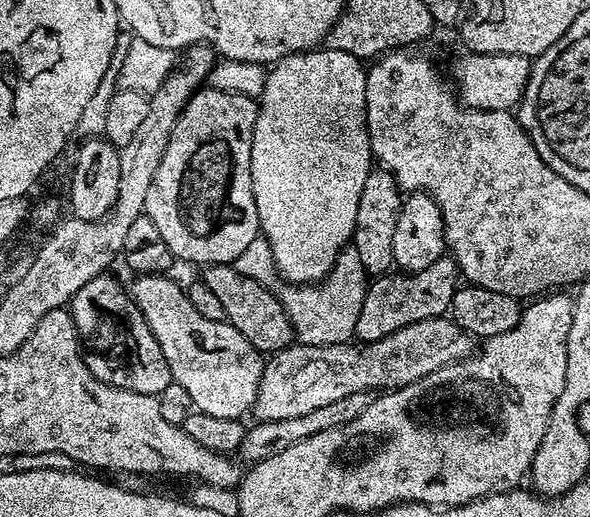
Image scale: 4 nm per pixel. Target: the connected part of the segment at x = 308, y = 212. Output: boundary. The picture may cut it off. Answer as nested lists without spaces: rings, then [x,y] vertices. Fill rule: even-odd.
[[[315,48],[303,54],[289,54],[269,67],[266,83],[261,86],[256,128],[252,136],[252,196],[256,196],[256,212],[261,237],[270,245],[274,257],[274,269],[286,277],[290,284],[317,284],[334,267],[340,251],[347,249],[356,228],[356,208],[360,208],[360,192],[364,192],[364,180],[368,180],[372,169],[370,137],[366,127],[366,72],[363,59],[343,50]]]

